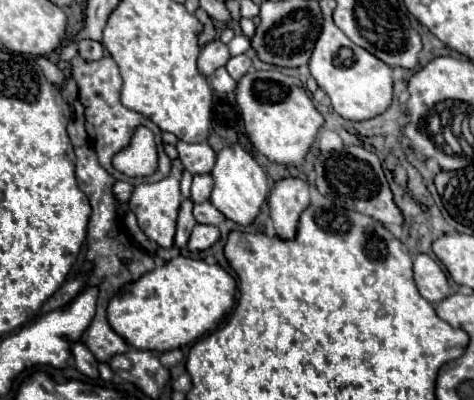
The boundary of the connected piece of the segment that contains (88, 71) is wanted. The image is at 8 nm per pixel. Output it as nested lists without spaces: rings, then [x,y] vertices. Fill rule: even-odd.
[[[76,54],[72,60],[70,60],[70,68],[72,68],[72,78],[76,80],[78,84],[78,100],[82,102],[84,106],[84,116],[86,116],[86,130],[88,130],[88,140],[92,144],[92,148],[96,150],[98,154],[98,162],[102,164],[102,168],[106,172],[110,172],[116,180],[124,180],[124,182],[130,182],[130,184],[142,184],[144,180],[146,182],[158,182],[162,178],[166,178],[166,174],[170,172],[170,158],[164,154],[162,150],[162,140],[160,140],[160,128],[150,120],[146,118],[144,114],[140,112],[134,112],[134,110],[128,110],[120,104],[120,88],[122,88],[122,78],[120,78],[120,72],[118,72],[118,66],[116,62],[110,58],[110,56],[104,56],[102,60],[96,60],[96,62],[88,62],[84,60],[80,54]],[[136,126],[148,126],[154,134],[156,134],[156,146],[158,146],[158,170],[152,174],[152,176],[146,176],[146,178],[130,178],[122,172],[116,172],[112,168],[112,156],[122,150],[128,142],[130,142],[130,136],[132,136],[132,130]]]

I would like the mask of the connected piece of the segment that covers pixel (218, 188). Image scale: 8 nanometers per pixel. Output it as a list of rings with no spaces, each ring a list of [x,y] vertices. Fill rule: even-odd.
[[[230,144],[222,148],[216,154],[216,164],[212,168],[212,178],[214,178],[214,190],[210,196],[210,202],[230,220],[234,220],[240,226],[248,226],[256,214],[260,212],[260,206],[264,204],[268,196],[268,176],[260,168],[260,164],[240,146],[240,144]]]

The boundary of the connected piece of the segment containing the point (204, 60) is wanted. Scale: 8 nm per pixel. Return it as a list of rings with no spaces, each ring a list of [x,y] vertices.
[[[212,40],[208,42],[202,50],[200,50],[200,56],[198,56],[198,70],[204,78],[210,78],[210,74],[224,66],[230,59],[230,52],[226,44],[222,44],[220,40]]]

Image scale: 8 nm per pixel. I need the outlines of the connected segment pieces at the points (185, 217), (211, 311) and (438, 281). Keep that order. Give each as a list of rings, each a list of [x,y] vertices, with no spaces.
[[[184,200],[178,212],[178,228],[176,228],[176,238],[174,238],[174,244],[178,248],[186,246],[188,236],[194,226],[196,226],[196,218],[192,216],[192,200]]]
[[[176,256],[164,266],[146,272],[126,284],[108,302],[108,322],[128,346],[150,352],[166,352],[196,342],[206,332],[216,330],[234,306],[236,282],[218,264]]]
[[[428,254],[414,256],[414,282],[418,286],[418,292],[430,304],[438,304],[442,298],[448,296],[446,274]]]

